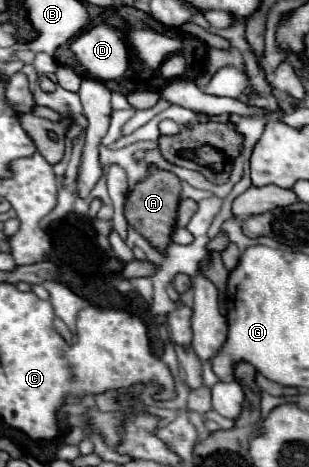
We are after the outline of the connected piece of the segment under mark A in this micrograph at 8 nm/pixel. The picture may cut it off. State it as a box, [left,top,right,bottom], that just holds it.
[125,169,181,249]

